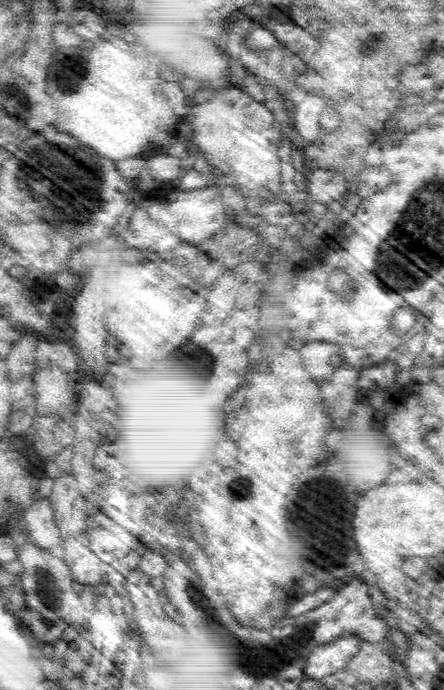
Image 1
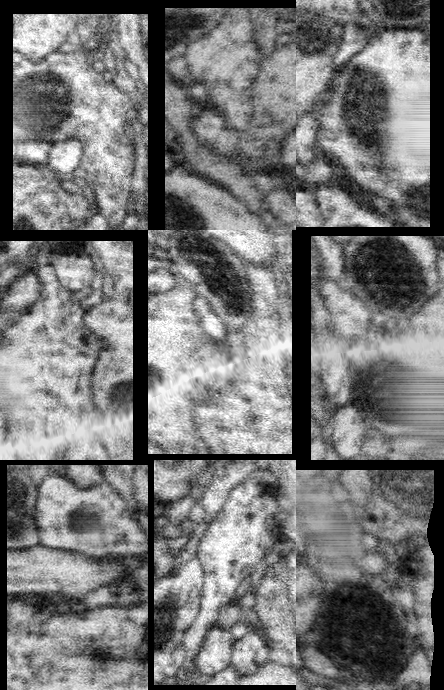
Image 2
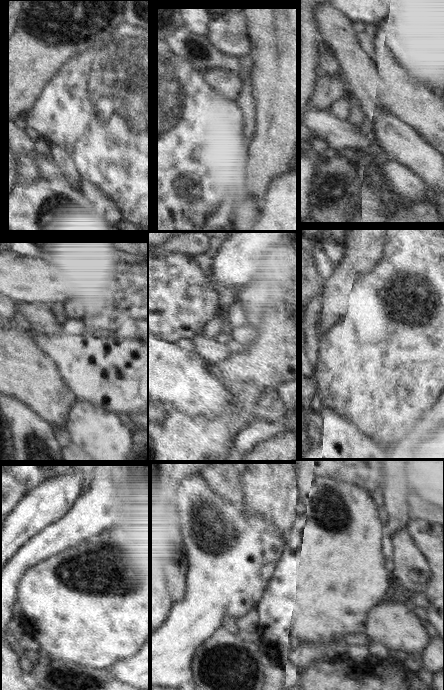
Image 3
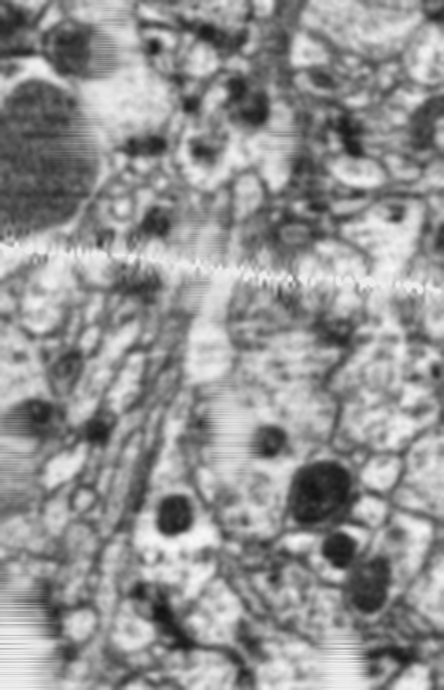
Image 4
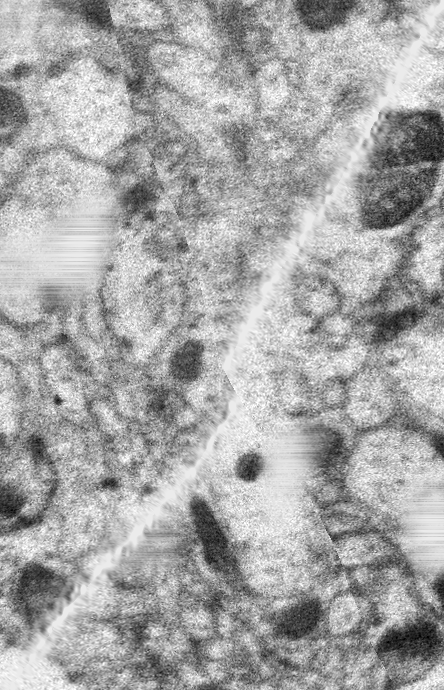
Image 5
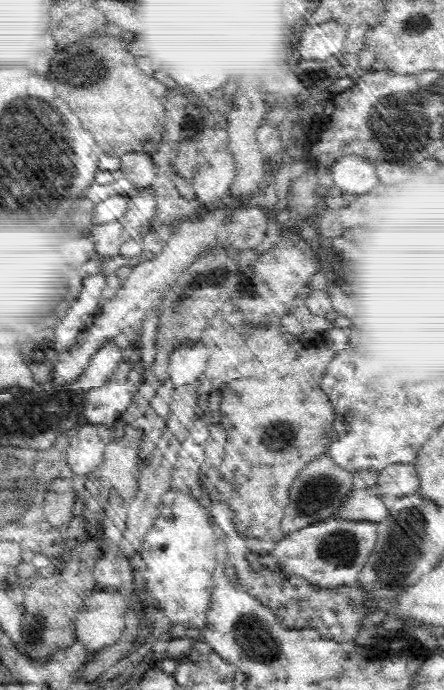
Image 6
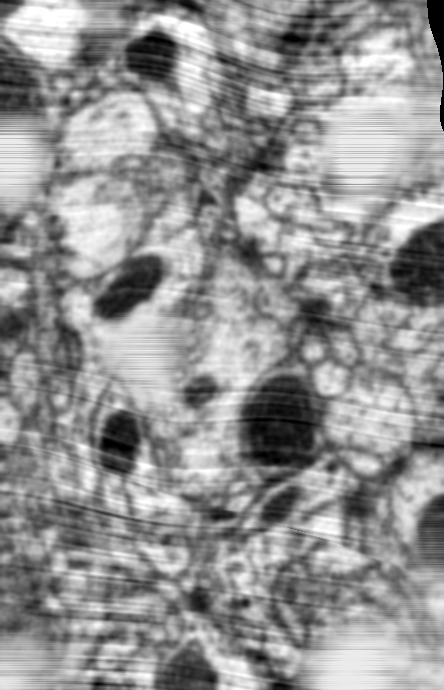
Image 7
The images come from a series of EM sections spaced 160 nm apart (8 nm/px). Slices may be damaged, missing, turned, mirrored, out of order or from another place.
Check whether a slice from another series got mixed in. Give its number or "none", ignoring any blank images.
3

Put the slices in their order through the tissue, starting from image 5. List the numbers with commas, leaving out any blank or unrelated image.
5, 1, 7, 4, 6, 2

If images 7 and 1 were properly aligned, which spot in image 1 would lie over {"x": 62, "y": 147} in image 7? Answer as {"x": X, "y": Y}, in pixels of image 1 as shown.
{"x": 125, "y": 233}

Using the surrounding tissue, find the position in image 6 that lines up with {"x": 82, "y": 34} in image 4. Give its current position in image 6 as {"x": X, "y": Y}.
{"x": 69, "y": 41}

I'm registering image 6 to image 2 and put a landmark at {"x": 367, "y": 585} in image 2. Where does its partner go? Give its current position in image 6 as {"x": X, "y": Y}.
{"x": 42, "y": 589}

